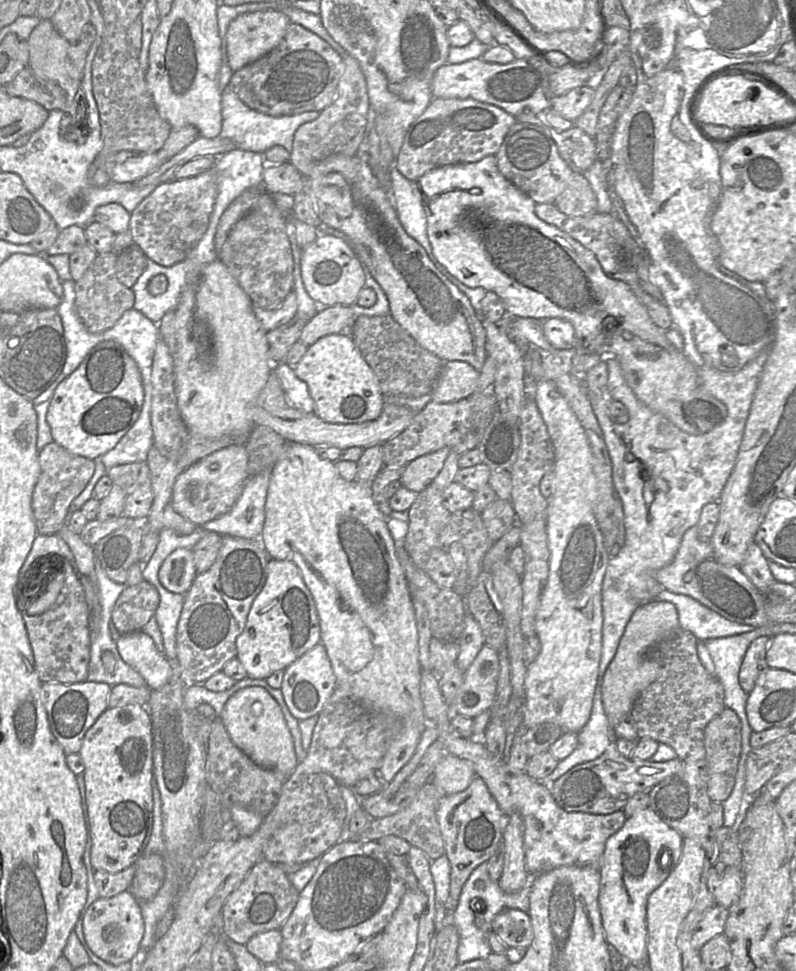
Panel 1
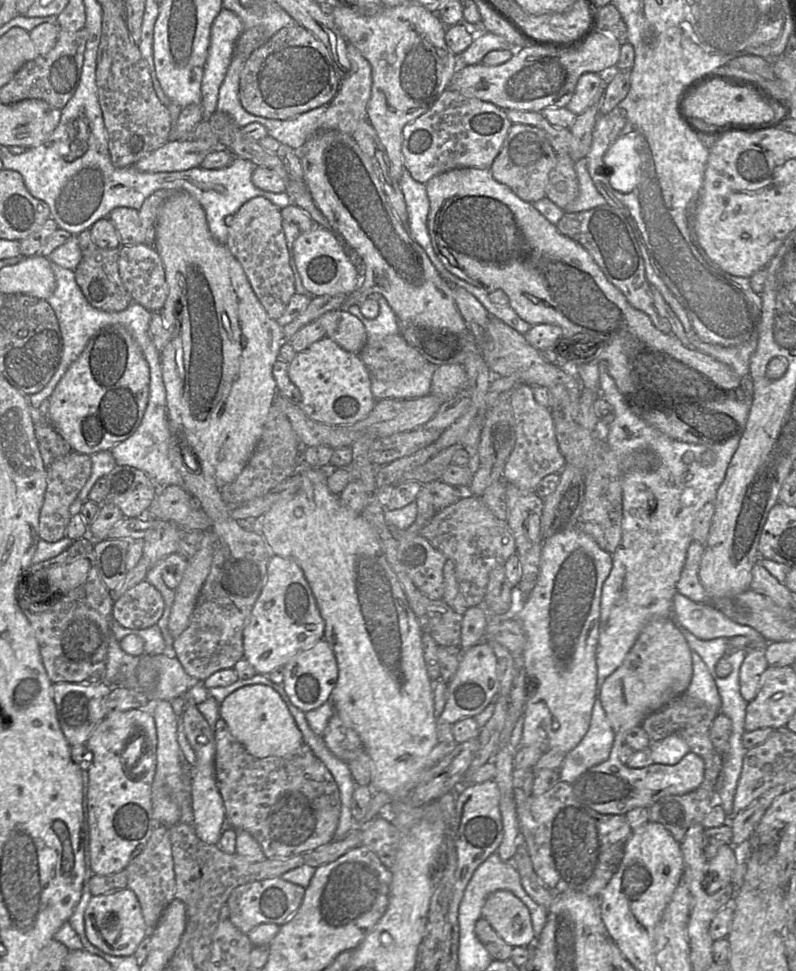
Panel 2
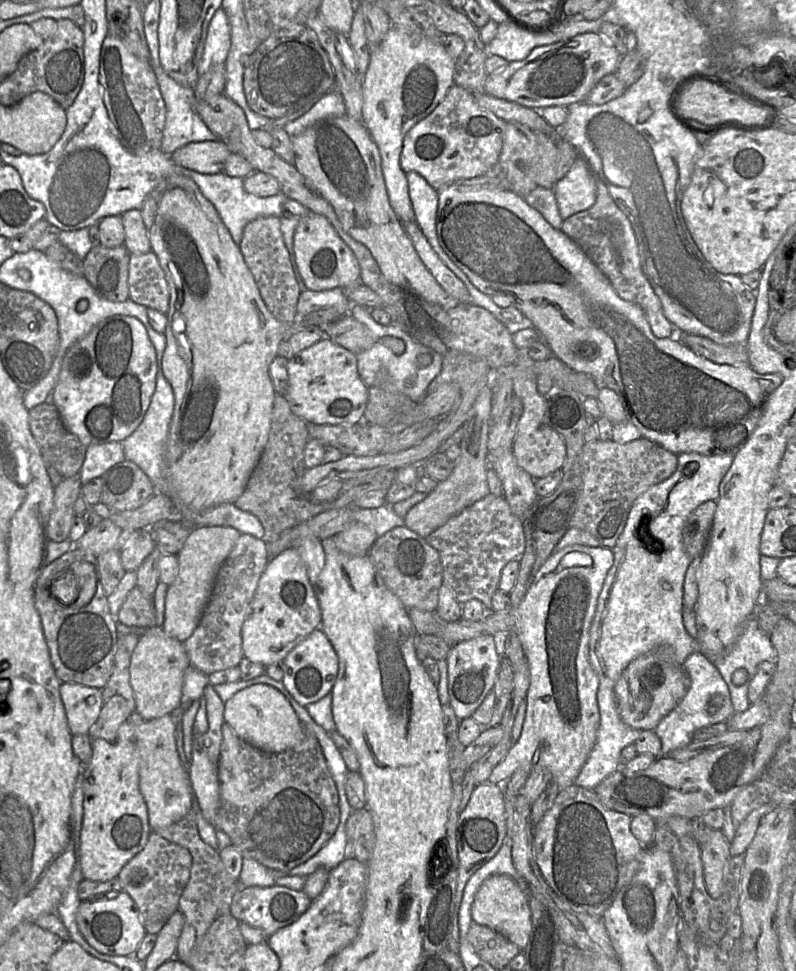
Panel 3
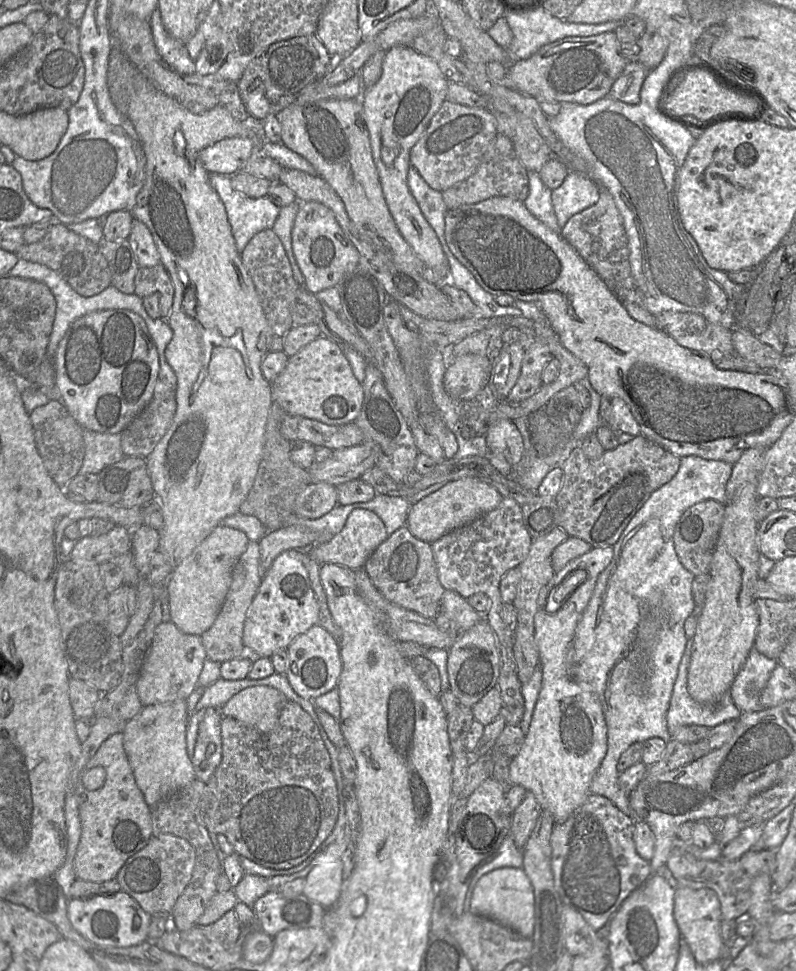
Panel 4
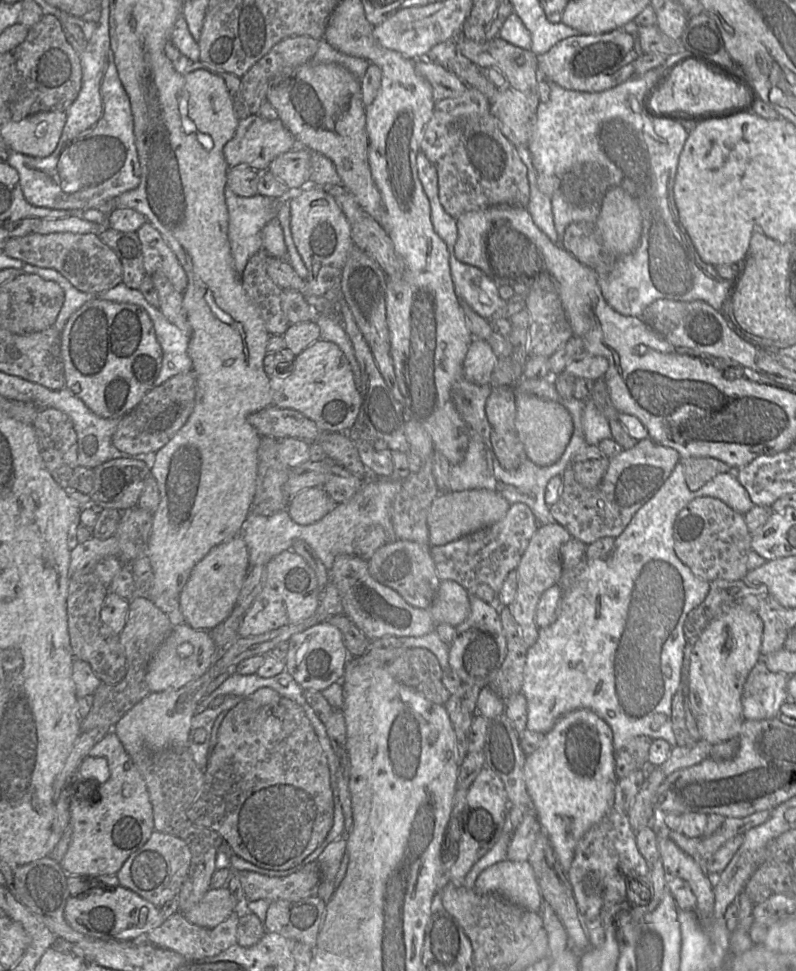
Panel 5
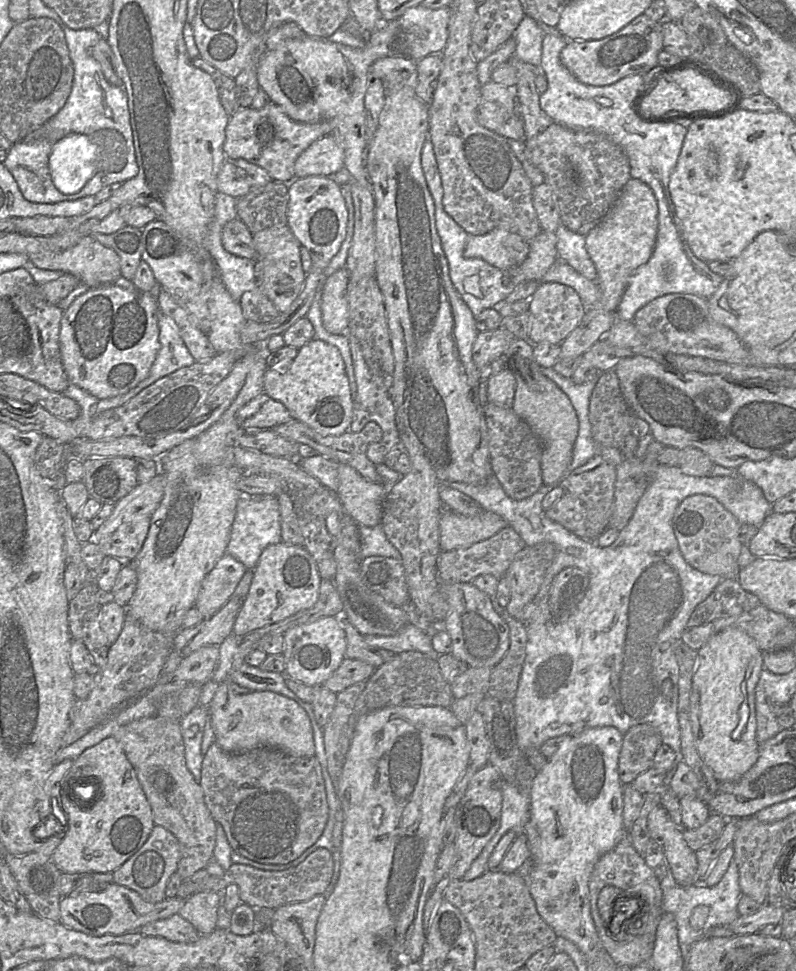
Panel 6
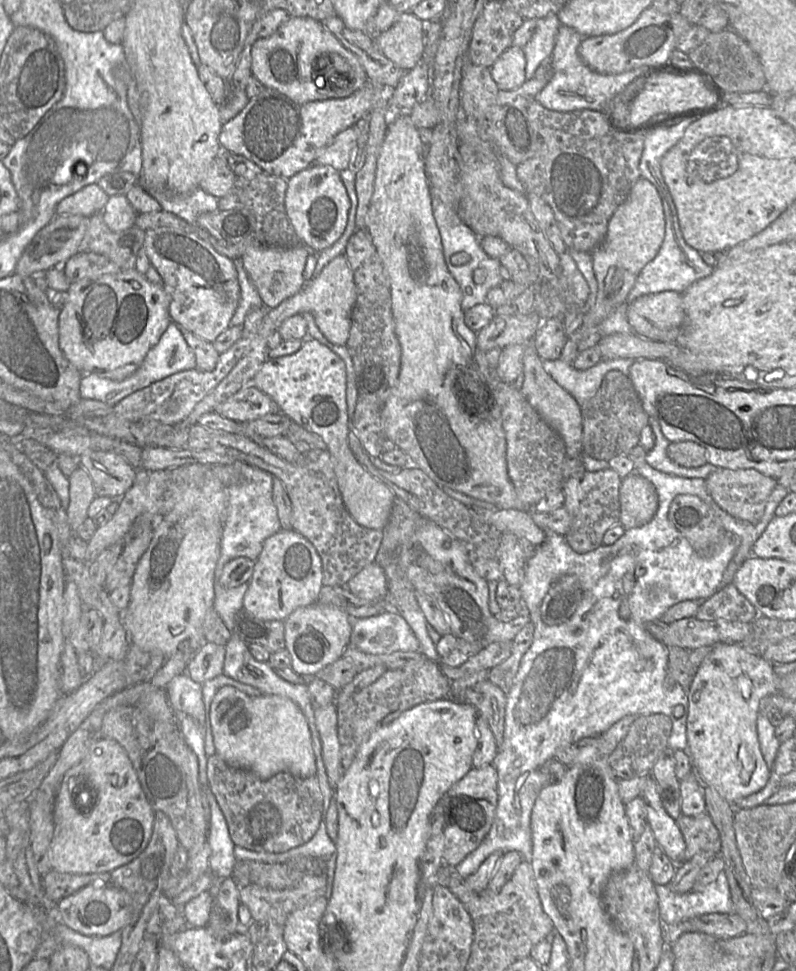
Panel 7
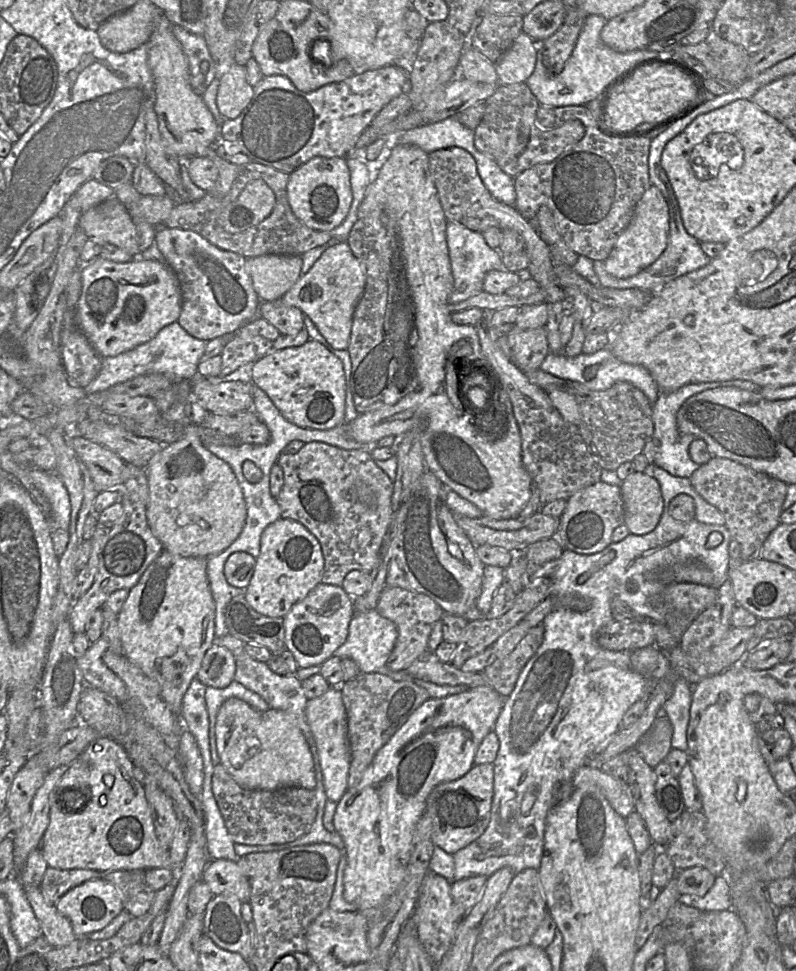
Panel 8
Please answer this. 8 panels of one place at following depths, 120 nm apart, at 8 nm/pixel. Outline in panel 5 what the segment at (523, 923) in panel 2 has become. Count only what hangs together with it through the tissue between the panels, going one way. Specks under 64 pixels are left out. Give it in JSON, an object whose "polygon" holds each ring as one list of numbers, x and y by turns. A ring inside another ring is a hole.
{"polygon":[[504,860,483,870,474,889,493,893,524,909,540,914,542,896,533,867,526,861]]}

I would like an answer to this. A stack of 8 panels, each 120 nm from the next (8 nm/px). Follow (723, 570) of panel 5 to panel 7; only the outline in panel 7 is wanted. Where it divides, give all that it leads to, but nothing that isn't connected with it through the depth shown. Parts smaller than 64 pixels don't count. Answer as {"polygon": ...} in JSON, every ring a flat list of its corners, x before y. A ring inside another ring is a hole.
{"polygon":[[691,494,676,496,671,502,668,517,699,555,710,557,720,551,728,531,699,497]]}

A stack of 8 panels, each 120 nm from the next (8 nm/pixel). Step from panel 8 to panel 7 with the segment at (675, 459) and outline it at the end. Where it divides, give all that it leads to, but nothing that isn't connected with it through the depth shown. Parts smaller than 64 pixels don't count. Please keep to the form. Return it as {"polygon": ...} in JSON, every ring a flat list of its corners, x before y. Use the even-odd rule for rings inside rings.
{"polygon":[[650,418,649,425,655,436,655,445,647,452,646,462,656,470,679,477,706,479,717,469,709,462,696,468,687,468,676,464,667,456,667,447,671,442,663,435,658,421]]}

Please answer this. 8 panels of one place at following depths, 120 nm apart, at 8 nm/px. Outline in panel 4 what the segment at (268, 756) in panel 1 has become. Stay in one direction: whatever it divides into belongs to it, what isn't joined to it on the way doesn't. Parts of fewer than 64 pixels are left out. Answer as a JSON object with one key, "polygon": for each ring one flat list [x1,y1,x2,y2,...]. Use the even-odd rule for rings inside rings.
{"polygon":[[252,686,233,695,220,708,223,717,234,718,261,732,270,732,277,726,279,713,286,696,270,686]]}

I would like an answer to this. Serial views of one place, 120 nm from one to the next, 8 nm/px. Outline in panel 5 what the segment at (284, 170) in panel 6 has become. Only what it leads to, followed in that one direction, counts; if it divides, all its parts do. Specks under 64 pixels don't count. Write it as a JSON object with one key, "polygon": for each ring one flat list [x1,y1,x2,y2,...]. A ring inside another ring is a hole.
{"polygon":[[254,114,239,121,234,136,224,146,223,154,230,168,249,166,254,170,268,170,269,164,277,156,298,146,296,138,279,118,267,120]]}

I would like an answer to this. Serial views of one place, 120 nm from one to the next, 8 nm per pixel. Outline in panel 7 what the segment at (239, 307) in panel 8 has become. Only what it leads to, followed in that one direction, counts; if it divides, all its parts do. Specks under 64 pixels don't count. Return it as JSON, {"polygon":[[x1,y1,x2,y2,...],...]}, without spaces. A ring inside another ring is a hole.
{"polygon":[[170,227,145,232,143,247,151,265,163,279,171,320,195,336,214,342,230,326,240,301,240,287,233,260,217,252,194,233]]}

